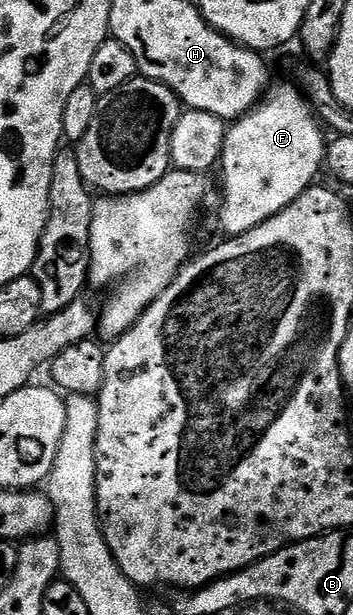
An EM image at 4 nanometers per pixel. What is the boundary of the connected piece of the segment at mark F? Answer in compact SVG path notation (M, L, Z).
M292 81L275 83L252 110L235 120L224 133L218 164L220 191L224 194L220 227L228 237L246 233L282 213L317 182L316 174L326 163L325 132L304 92Z

